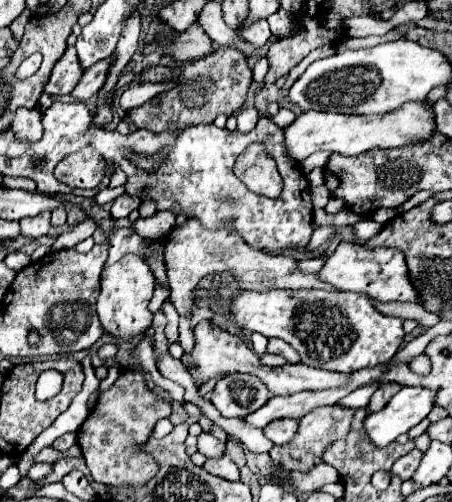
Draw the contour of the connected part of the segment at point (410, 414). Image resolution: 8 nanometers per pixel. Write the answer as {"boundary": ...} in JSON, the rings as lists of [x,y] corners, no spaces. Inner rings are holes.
{"boundary":[[[401,388],[389,404],[379,410],[371,412],[363,422],[363,434],[371,438],[375,446],[387,446],[397,436],[407,434],[413,426],[417,426],[431,408],[435,406],[435,392],[427,388]]]}

